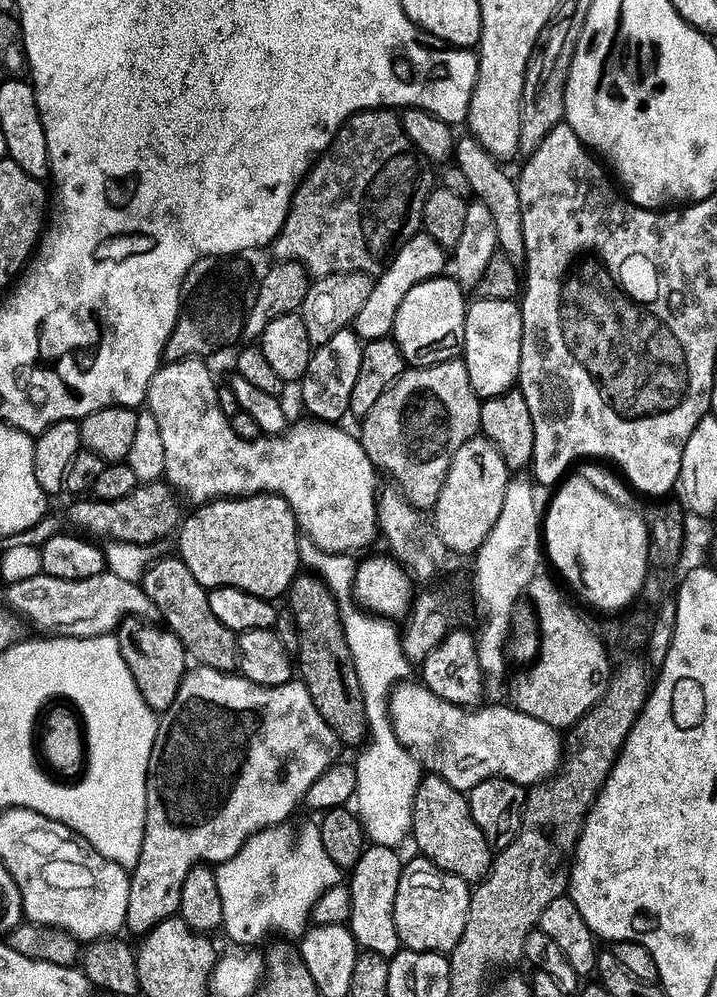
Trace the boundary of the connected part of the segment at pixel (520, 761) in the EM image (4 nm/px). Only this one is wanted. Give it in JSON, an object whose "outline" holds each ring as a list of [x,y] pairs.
{"outline":[[[411,682],[401,683],[391,695],[391,719],[397,738],[409,749],[409,751],[413,753],[413,755],[420,761],[423,767],[431,773],[431,775],[440,776],[460,793],[467,794],[472,792],[474,790],[474,786],[478,786],[487,780],[509,780],[515,784],[535,786],[537,784],[543,784],[546,780],[551,780],[552,777],[560,771],[566,759],[566,744],[562,739],[561,733],[557,731],[557,729],[546,726],[546,722],[538,722],[538,718],[530,718],[526,714],[522,714],[514,706],[509,706],[504,702],[497,703],[495,706],[490,706],[494,708],[488,708],[489,706],[481,707],[479,710],[460,708],[456,704],[451,704],[442,698],[438,698],[438,694],[434,694],[423,683],[410,683]]]}

